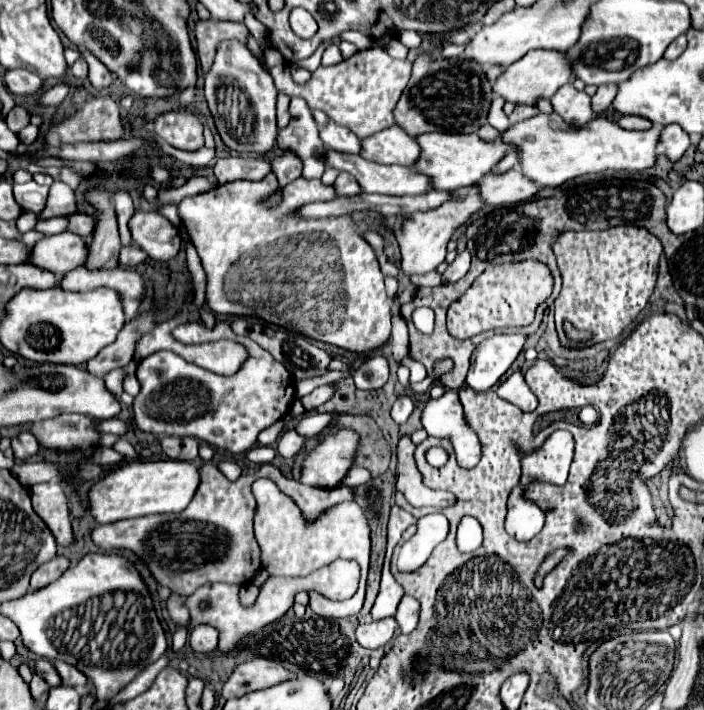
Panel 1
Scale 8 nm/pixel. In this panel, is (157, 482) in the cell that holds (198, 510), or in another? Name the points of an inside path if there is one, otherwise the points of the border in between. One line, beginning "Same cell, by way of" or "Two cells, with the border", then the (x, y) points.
Two cells, with the border (97, 525), (154, 514), (179, 514), (190, 505), (192, 498), (196, 495), (201, 480), (200, 464)

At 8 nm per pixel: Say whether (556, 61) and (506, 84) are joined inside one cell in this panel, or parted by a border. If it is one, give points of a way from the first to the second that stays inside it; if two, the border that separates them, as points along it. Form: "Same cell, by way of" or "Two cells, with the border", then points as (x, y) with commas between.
Same cell, by way of (531, 73)

